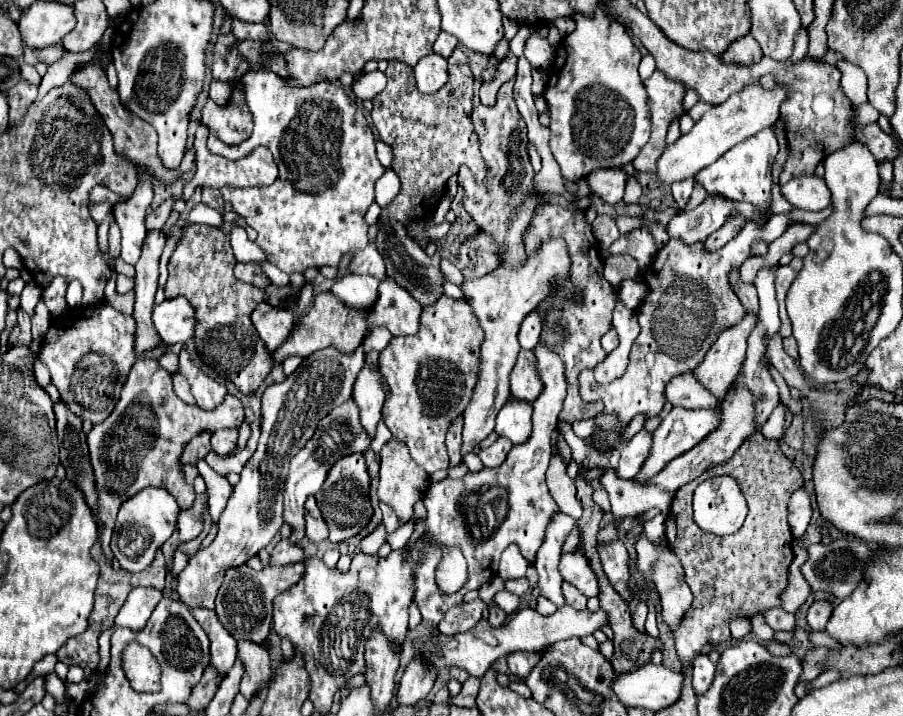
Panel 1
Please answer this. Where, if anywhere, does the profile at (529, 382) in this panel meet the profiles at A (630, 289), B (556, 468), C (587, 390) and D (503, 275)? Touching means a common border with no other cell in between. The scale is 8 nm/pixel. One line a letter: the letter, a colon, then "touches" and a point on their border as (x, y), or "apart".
A: apart
B: apart
C: apart
D: touches (510, 371)

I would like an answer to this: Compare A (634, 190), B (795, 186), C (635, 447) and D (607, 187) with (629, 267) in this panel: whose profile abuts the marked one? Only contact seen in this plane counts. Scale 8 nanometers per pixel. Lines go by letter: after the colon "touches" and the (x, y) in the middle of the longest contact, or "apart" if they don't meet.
A: apart
B: apart
C: apart
D: apart

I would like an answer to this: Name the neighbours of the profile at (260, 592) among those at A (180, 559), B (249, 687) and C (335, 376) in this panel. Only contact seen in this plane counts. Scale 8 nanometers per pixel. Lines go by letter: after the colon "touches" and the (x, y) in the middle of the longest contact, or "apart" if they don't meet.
A: apart
B: touches (249, 640)
C: touches (223, 580)

